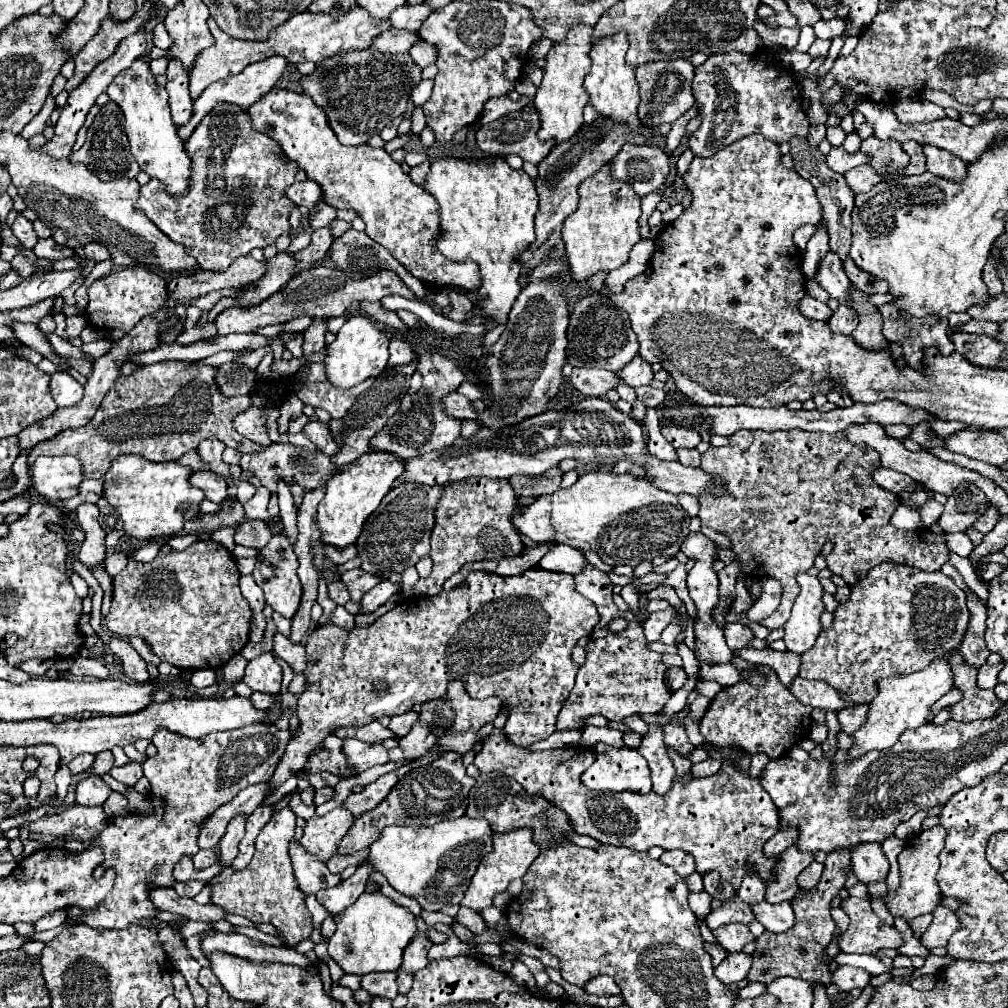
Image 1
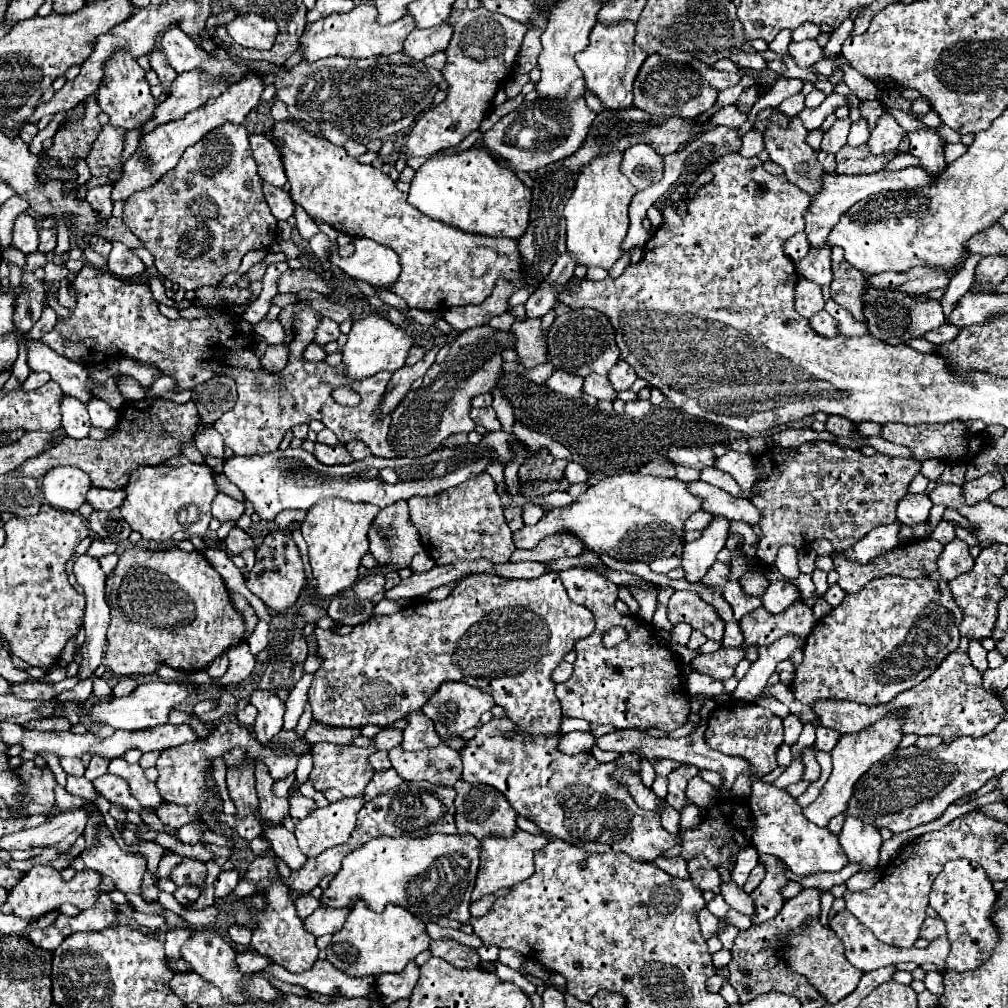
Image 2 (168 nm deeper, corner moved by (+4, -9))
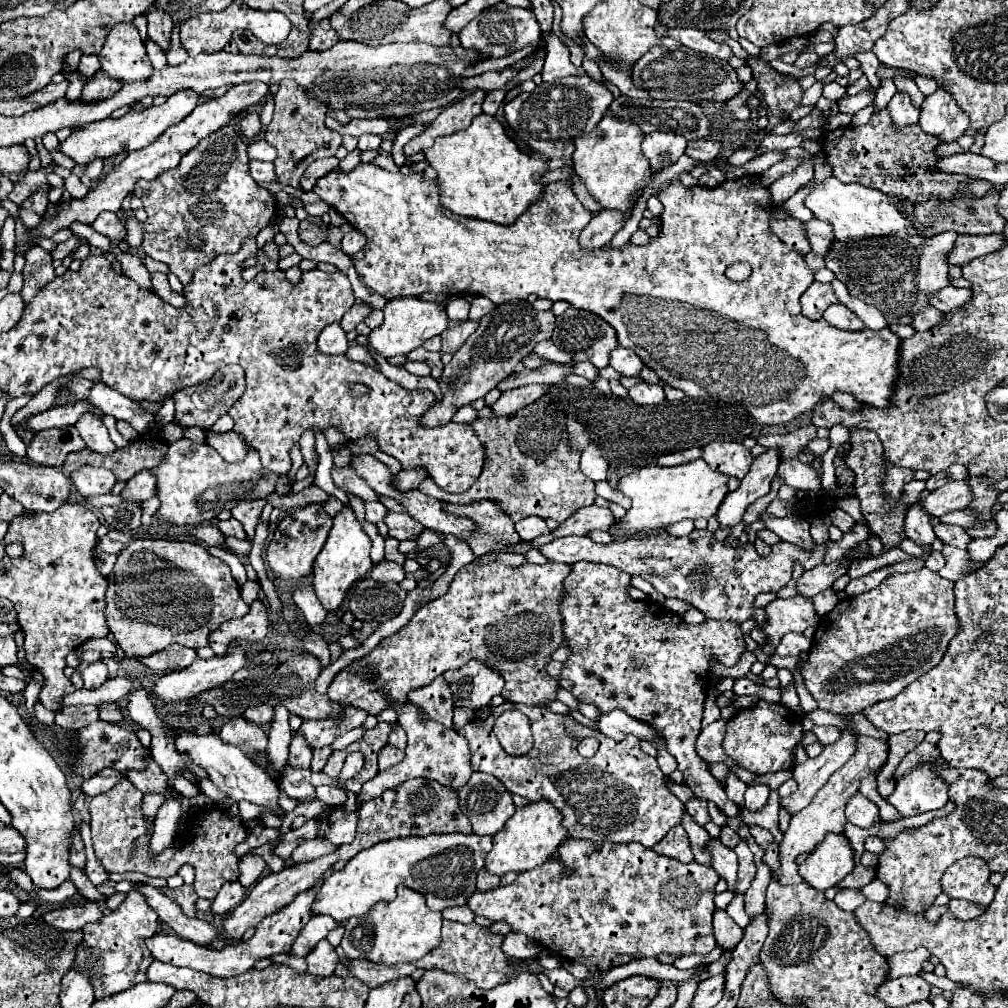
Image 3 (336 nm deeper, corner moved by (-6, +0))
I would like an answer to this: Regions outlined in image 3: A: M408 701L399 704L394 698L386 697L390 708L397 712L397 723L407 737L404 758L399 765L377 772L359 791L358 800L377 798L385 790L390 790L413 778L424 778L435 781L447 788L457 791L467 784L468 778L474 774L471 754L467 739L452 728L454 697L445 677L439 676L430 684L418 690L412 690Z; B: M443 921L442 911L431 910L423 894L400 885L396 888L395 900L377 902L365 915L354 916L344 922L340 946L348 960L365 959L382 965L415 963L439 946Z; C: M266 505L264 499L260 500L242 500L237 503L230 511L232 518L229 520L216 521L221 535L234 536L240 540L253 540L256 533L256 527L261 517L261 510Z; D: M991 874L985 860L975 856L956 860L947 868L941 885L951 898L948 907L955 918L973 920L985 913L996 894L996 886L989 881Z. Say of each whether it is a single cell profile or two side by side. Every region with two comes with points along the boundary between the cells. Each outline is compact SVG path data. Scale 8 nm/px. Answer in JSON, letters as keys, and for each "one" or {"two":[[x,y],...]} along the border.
{"A":{"two":[[408,701],[410,700],[415,703],[431,719],[439,721],[446,727],[451,727]]},"B":"one","C":{"two":[[232,518],[242,526],[246,538]]},"D":{"two":[[951,899],[964,898],[985,906]]}}

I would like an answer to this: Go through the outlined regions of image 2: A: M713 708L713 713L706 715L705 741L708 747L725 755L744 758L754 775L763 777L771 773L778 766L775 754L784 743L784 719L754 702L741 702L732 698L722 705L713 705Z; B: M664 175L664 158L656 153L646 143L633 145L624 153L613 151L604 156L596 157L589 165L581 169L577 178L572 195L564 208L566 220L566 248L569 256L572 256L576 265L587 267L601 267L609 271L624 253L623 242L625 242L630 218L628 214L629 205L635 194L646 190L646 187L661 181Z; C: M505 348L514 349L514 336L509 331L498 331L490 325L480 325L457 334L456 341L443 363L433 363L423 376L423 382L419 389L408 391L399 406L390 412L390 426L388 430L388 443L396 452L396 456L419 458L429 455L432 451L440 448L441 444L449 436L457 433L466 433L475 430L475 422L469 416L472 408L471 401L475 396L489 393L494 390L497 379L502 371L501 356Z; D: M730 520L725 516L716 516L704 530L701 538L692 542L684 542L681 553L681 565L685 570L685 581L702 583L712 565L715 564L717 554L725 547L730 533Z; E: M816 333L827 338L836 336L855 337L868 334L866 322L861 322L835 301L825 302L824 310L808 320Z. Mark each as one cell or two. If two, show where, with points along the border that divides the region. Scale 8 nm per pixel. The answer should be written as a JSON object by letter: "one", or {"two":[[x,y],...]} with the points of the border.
{"A":"one","B":{"two":[[622,154],[619,168],[630,184],[638,191]]},"C":"one","D":"one","E":{"two":[[824,310],[836,322],[838,335]]}}

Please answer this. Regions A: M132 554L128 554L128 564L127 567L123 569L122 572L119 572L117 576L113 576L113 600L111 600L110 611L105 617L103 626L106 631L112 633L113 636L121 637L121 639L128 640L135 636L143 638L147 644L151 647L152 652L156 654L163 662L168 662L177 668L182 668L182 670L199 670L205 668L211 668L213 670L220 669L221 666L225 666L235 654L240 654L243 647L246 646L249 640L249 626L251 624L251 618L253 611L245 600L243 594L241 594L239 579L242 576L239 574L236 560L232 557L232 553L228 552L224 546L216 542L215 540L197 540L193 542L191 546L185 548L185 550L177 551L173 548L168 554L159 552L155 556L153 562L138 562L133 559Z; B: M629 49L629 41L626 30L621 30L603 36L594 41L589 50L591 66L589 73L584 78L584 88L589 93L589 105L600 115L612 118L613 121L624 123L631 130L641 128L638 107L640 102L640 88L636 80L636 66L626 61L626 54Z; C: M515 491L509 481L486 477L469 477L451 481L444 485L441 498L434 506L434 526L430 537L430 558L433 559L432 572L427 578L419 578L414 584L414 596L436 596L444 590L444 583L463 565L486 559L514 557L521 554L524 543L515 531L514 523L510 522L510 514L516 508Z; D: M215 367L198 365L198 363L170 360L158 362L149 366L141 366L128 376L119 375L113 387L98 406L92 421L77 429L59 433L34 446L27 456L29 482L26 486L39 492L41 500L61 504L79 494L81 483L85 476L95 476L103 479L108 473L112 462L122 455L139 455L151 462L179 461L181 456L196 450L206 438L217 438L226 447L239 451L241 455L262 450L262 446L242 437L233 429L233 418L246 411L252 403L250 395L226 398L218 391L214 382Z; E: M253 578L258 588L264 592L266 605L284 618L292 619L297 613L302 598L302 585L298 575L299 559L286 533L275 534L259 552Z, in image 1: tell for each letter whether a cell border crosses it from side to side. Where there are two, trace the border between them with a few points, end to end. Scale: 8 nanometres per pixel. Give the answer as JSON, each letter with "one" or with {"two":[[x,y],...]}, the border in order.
{"A":"one","B":"one","C":"one","D":{"two":[[85,475],[80,462],[73,455],[41,455],[32,463],[30,469],[33,489]]},"E":"one"}

